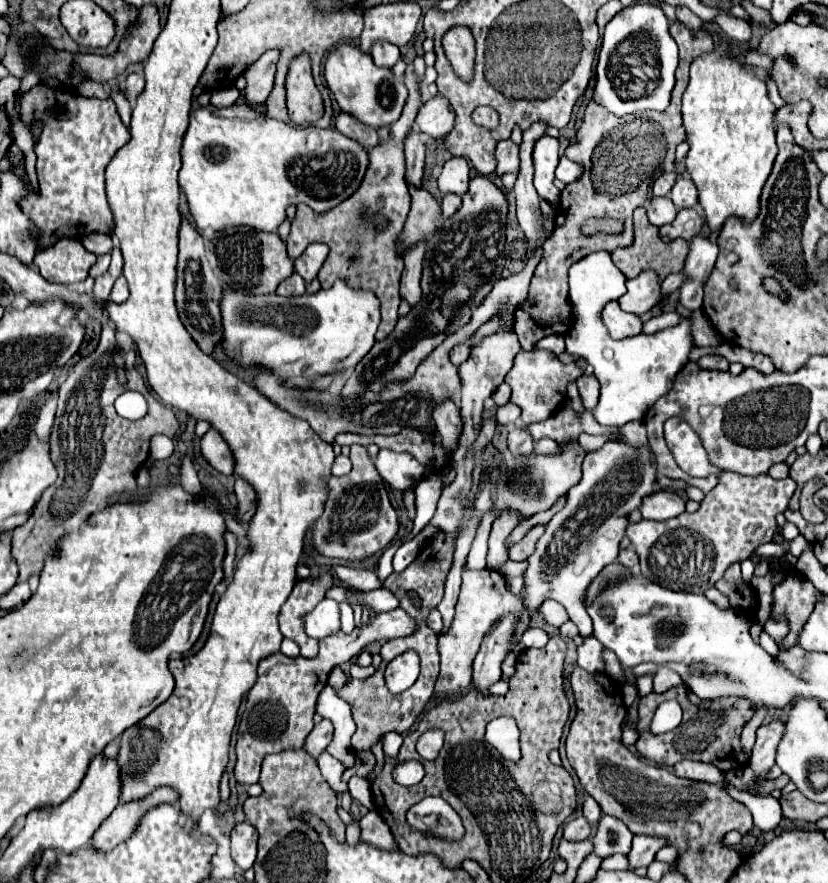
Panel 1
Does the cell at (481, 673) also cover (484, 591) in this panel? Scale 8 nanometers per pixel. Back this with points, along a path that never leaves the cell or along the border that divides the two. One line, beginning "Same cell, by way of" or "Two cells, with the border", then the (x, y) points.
Two cells, with the border (472, 686), (473, 661), (482, 645), (484, 636), (489, 632), (492, 624), (496, 623), (496, 620), (511, 613)

